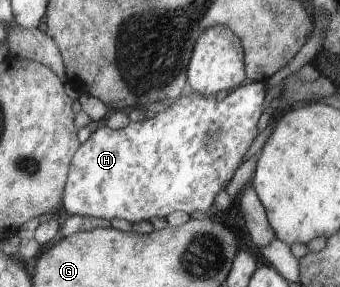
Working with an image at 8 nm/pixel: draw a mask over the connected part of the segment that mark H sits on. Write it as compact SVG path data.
M247 83L241 84L239 88L232 90L223 101L217 101L215 97L204 97L199 93L196 93L193 88L188 87L186 91L179 97L179 99L173 101L174 104L168 102L168 109L165 109L164 113L159 113L155 117L147 118L145 121L131 122L129 125L123 127L120 130L112 130L109 126L103 126L97 129L90 137L81 143L81 147L77 148L75 155L73 156L71 163L71 171L68 173L68 187L65 188L64 195L64 215L80 215L89 216L94 218L103 218L104 220L111 220L118 217L119 219L125 219L129 223L139 223L139 221L145 221L145 219L153 219L153 217L167 217L169 213L173 211L183 211L187 215L195 213L195 211L213 211L213 199L215 195L227 187L229 179L233 177L236 172L239 163L243 161L243 155L245 151L251 147L255 135L257 135L257 121L261 117L261 111L263 111L263 105L265 105L265 87L267 83Z

